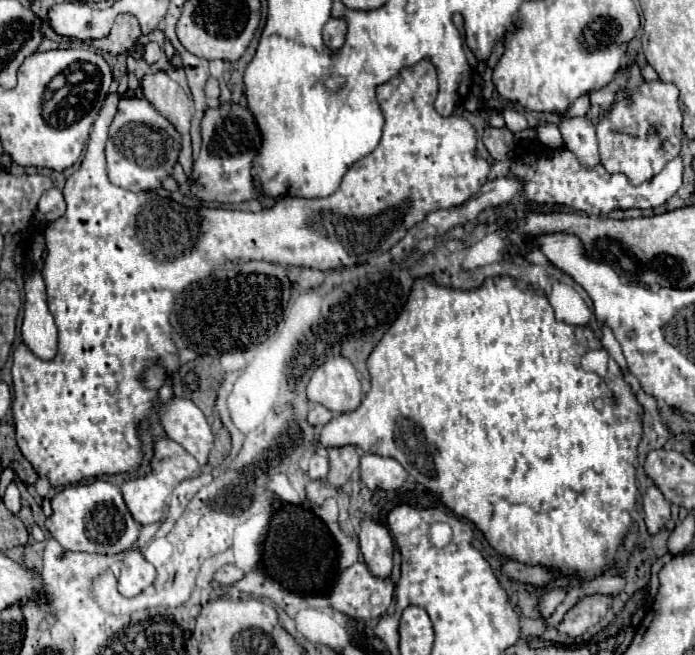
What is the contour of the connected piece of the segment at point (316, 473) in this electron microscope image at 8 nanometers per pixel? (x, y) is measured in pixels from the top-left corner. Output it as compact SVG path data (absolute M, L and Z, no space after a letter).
M315 452L315 454L311 456L311 460L309 460L309 470L307 470L309 478L313 478L313 480L323 480L323 478L327 476L327 472L329 472L329 458Z

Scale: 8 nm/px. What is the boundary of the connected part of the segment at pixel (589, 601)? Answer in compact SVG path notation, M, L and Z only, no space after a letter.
M593 594L581 598L559 622L557 630L565 636L581 636L589 628L593 628L609 610L613 596L609 594Z

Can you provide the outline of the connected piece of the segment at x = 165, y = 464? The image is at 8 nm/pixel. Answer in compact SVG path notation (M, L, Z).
M157 440L155 442L155 458L151 462L151 474L123 482L121 492L123 492L125 504L127 504L129 512L133 514L133 518L145 526L145 524L153 524L153 522L161 520L165 500L181 480L187 480L187 478L193 478L199 474L201 474L201 466L181 444L177 444L173 440Z

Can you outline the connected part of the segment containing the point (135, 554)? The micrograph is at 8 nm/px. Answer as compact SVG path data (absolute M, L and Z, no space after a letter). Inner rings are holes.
M127 550L119 576L119 592L127 598L143 592L145 586L153 584L155 566L149 564L139 550Z

